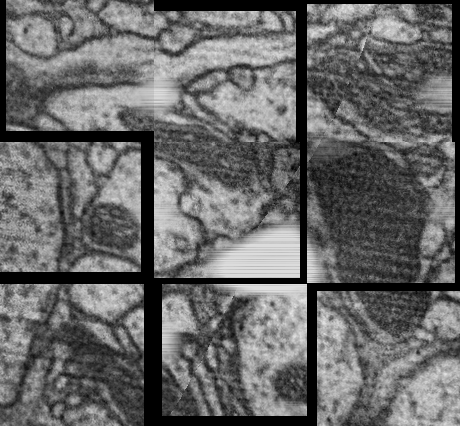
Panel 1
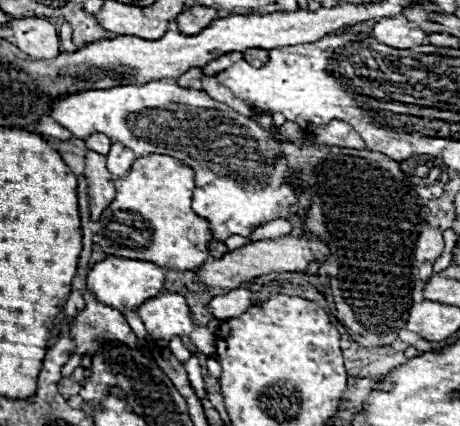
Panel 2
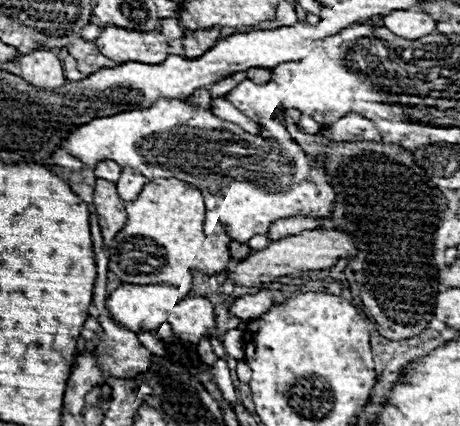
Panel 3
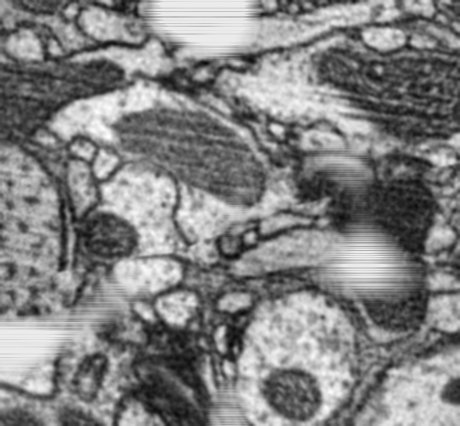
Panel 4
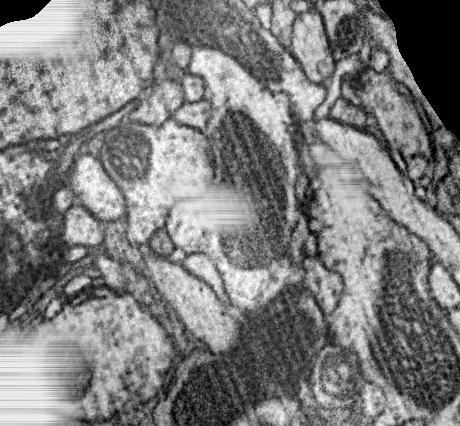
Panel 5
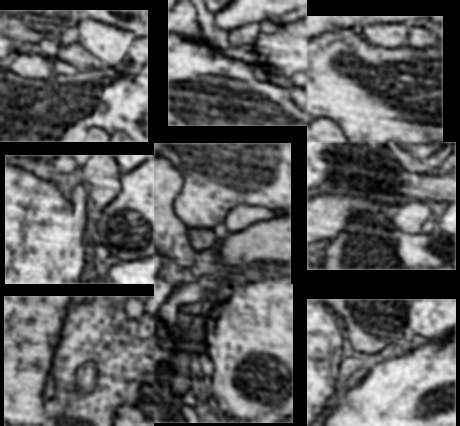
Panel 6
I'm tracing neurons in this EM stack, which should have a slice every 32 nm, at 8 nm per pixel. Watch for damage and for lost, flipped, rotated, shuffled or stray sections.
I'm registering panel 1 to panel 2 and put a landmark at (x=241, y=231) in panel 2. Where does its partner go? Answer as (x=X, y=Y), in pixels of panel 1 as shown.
(x=228, y=234)

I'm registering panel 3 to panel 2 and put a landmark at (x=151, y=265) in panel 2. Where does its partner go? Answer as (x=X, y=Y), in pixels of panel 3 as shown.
(x=167, y=288)

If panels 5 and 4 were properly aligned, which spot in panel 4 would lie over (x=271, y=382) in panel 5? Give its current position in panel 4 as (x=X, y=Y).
(x=405, y=224)

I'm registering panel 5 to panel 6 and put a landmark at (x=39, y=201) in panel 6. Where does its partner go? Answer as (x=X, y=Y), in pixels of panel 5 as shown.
(x=135, y=54)

